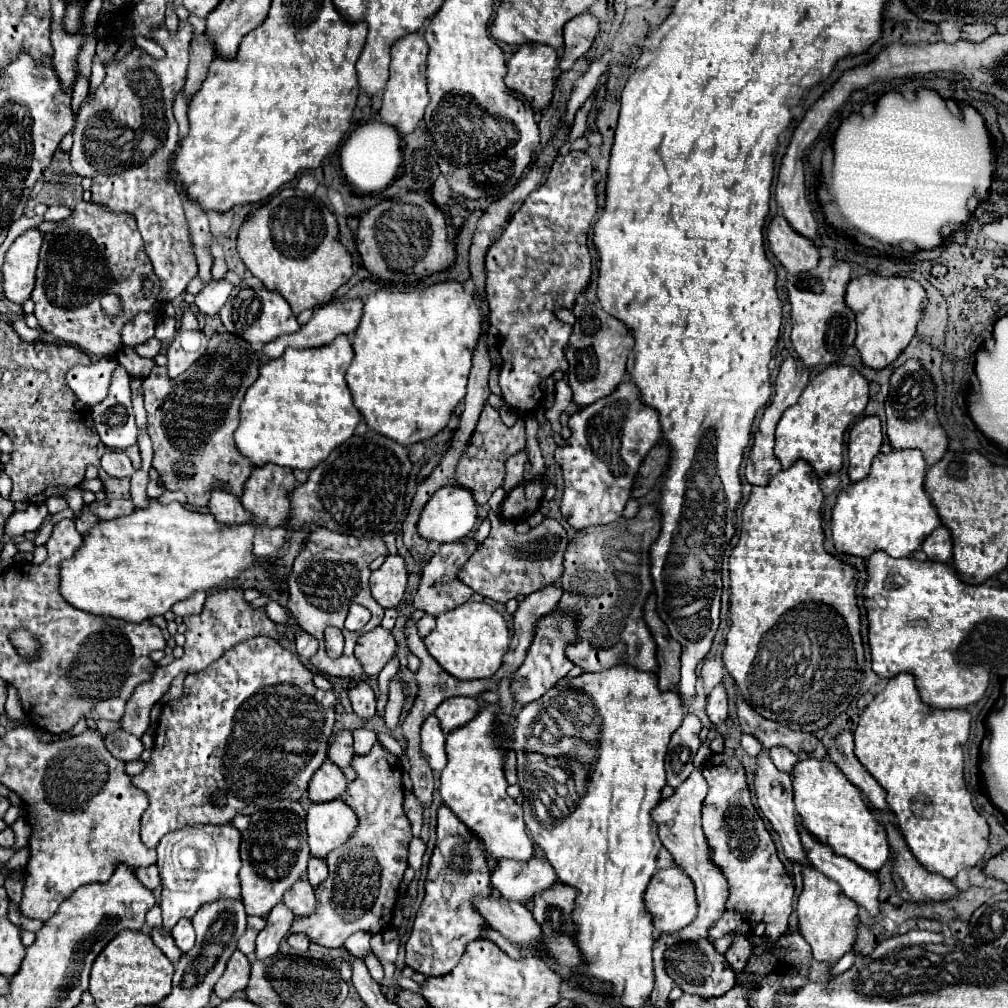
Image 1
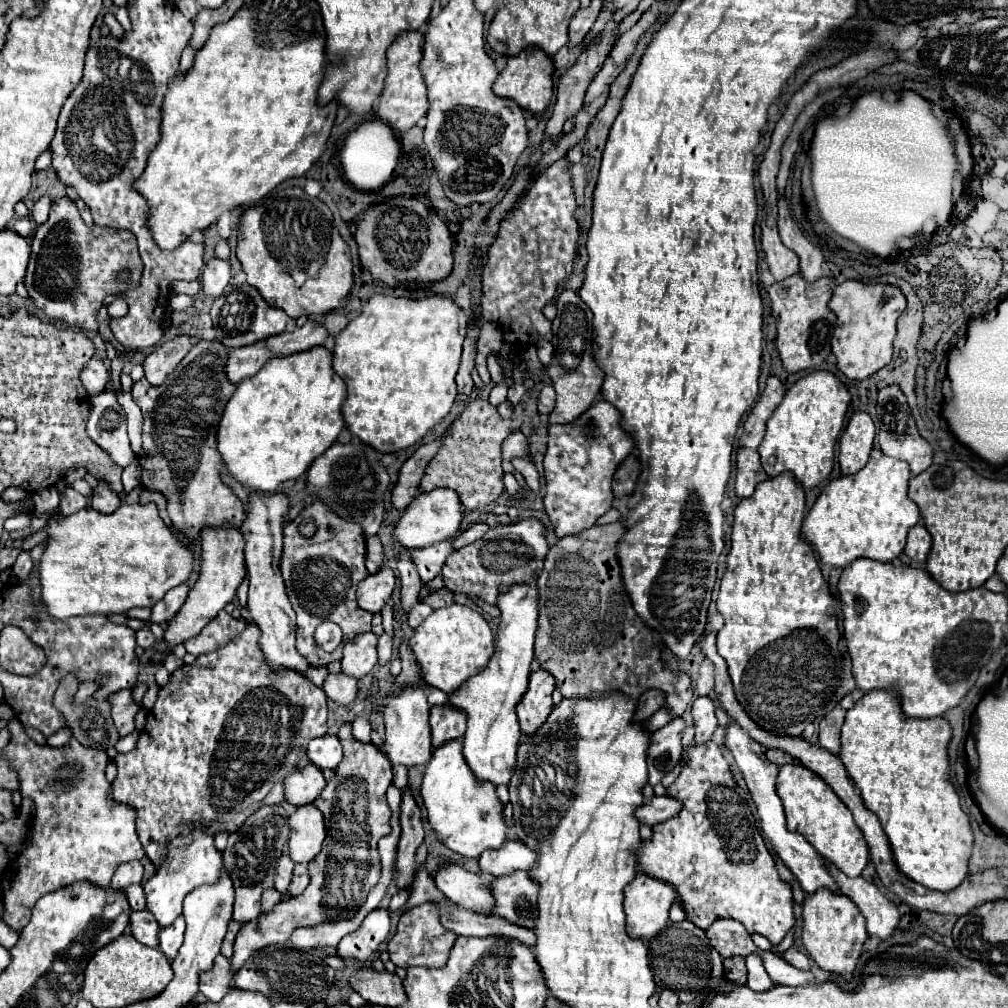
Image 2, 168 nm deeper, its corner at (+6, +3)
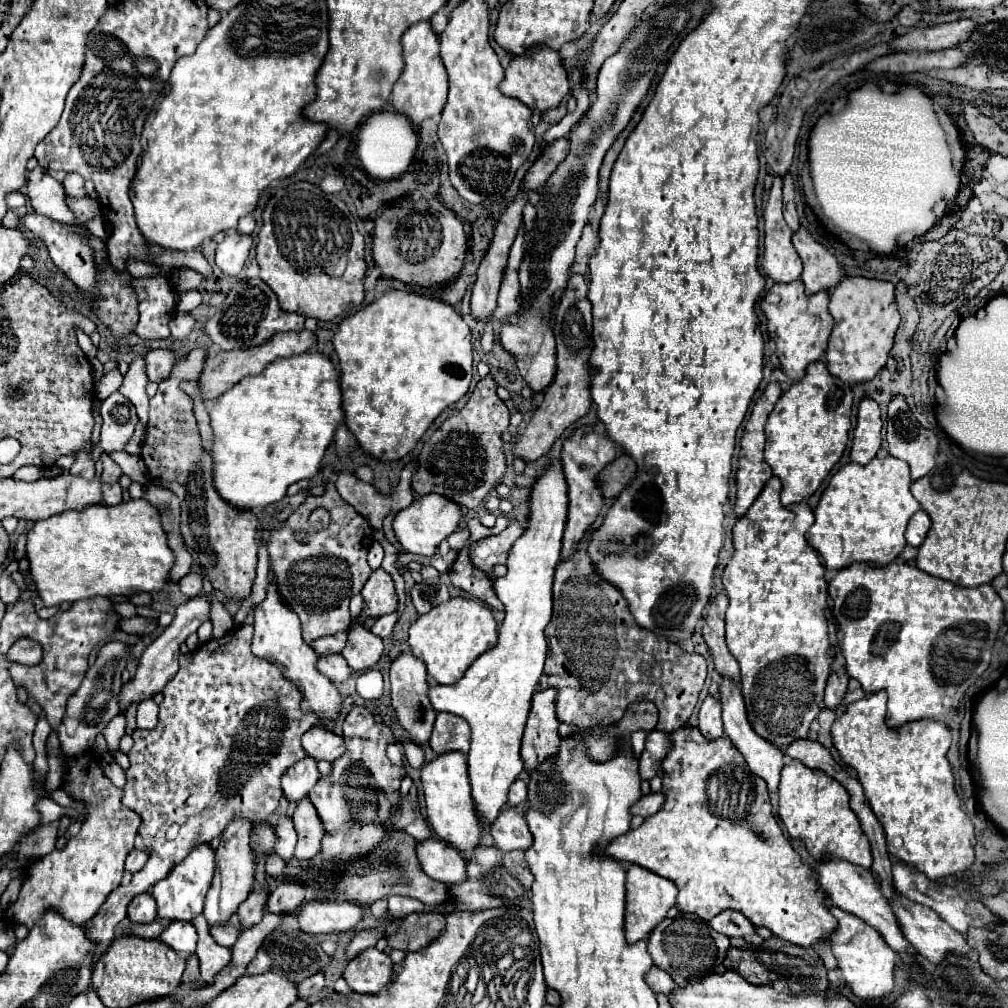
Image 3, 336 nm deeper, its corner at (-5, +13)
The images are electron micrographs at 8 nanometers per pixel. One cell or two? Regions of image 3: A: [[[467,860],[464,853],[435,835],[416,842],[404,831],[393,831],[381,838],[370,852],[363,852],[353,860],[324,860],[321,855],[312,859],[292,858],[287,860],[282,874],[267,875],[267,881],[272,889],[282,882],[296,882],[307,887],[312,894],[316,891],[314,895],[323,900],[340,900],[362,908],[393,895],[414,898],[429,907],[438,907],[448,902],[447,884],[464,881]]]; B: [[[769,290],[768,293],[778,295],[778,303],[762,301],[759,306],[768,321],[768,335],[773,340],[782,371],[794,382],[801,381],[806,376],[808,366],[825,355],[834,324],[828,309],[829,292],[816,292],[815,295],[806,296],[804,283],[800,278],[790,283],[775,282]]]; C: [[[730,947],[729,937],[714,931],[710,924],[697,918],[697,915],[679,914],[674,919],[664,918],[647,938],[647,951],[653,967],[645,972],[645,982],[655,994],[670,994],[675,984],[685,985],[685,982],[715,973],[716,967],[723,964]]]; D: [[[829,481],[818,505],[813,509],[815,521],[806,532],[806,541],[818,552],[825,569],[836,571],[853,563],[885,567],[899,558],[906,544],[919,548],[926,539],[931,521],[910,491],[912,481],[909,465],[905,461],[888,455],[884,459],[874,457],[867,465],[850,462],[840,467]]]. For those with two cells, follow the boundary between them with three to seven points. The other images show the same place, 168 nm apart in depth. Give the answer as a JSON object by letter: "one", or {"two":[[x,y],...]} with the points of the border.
{"A":{"two":[[417,842],[414,849],[419,867],[432,878],[436,878],[446,884]]},"B":"one","C":{"two":[[653,966],[662,968],[675,983]]},"D":{"two":[[920,507],[907,521],[905,526],[904,537],[907,543]]}}

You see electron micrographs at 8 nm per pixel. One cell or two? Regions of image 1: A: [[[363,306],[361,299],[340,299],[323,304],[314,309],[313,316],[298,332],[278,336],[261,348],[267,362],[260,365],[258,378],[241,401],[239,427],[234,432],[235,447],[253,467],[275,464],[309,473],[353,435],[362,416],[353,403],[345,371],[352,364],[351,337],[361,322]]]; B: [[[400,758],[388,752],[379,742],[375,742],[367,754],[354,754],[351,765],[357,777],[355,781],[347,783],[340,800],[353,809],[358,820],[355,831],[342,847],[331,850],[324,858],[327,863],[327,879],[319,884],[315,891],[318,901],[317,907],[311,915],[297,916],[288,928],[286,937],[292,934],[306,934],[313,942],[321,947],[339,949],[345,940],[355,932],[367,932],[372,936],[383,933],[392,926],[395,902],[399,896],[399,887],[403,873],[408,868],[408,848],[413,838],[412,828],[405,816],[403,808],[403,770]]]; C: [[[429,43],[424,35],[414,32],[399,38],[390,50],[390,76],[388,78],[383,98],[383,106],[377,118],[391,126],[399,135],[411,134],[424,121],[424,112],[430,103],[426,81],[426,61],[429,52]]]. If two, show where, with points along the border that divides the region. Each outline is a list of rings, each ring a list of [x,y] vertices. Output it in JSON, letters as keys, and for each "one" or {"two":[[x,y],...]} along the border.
{"A":{"two":[[350,337],[339,334],[329,343],[319,347],[289,347],[279,357],[267,360]]},"B":"one","C":"one"}

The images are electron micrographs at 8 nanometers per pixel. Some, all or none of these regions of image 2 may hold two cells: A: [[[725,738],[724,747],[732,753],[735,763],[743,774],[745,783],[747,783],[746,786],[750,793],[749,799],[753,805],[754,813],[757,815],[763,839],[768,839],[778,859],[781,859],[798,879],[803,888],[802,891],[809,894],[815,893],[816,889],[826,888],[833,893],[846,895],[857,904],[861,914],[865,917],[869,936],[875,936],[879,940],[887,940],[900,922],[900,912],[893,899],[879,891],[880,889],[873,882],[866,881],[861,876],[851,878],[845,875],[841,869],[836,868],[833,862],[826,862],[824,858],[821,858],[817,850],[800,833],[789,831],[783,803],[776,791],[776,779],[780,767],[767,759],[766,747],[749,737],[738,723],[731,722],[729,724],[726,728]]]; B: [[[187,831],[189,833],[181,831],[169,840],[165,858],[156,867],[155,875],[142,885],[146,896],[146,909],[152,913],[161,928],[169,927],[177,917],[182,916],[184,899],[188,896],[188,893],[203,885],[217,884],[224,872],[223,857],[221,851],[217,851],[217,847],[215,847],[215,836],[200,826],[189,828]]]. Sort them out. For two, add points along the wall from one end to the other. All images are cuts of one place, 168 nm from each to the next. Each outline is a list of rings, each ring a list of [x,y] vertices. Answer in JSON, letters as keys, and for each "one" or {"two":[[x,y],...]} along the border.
{"A":{"two":[[826,862],[825,867],[840,892]]},"B":"one"}

